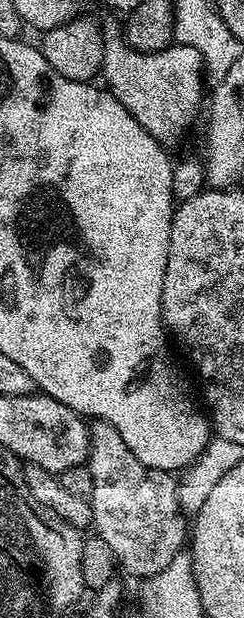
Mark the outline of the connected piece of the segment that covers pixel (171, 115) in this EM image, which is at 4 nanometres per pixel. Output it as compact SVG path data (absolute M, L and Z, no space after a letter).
M115 28L106 29L106 39L103 41L103 66L101 69L101 80L109 89L111 96L145 126L147 133L164 146L172 146L187 132L187 127L195 120L199 112L199 103L204 103L203 80L205 81L205 65L203 55L197 49L188 44L178 42L172 43L169 48L162 48L159 52L138 52L136 48L130 48L126 39Z

